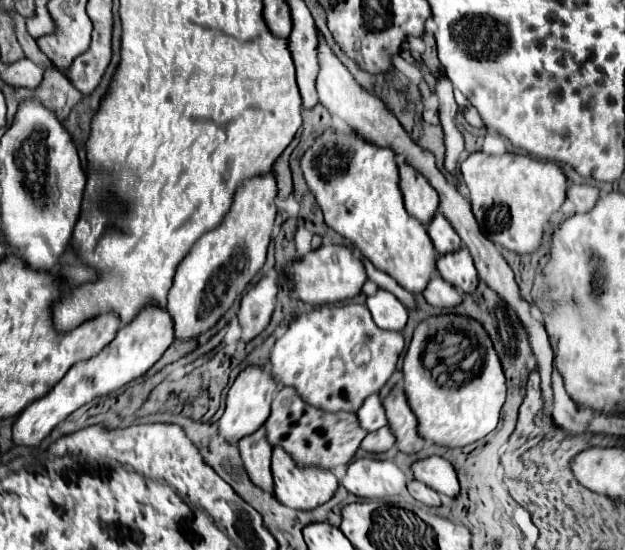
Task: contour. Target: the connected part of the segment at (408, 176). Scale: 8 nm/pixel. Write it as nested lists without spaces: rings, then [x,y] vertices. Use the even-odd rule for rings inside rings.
[[[404,163],[400,165],[400,191],[408,215],[428,227],[438,213],[438,193],[416,169],[410,169],[410,165]]]

